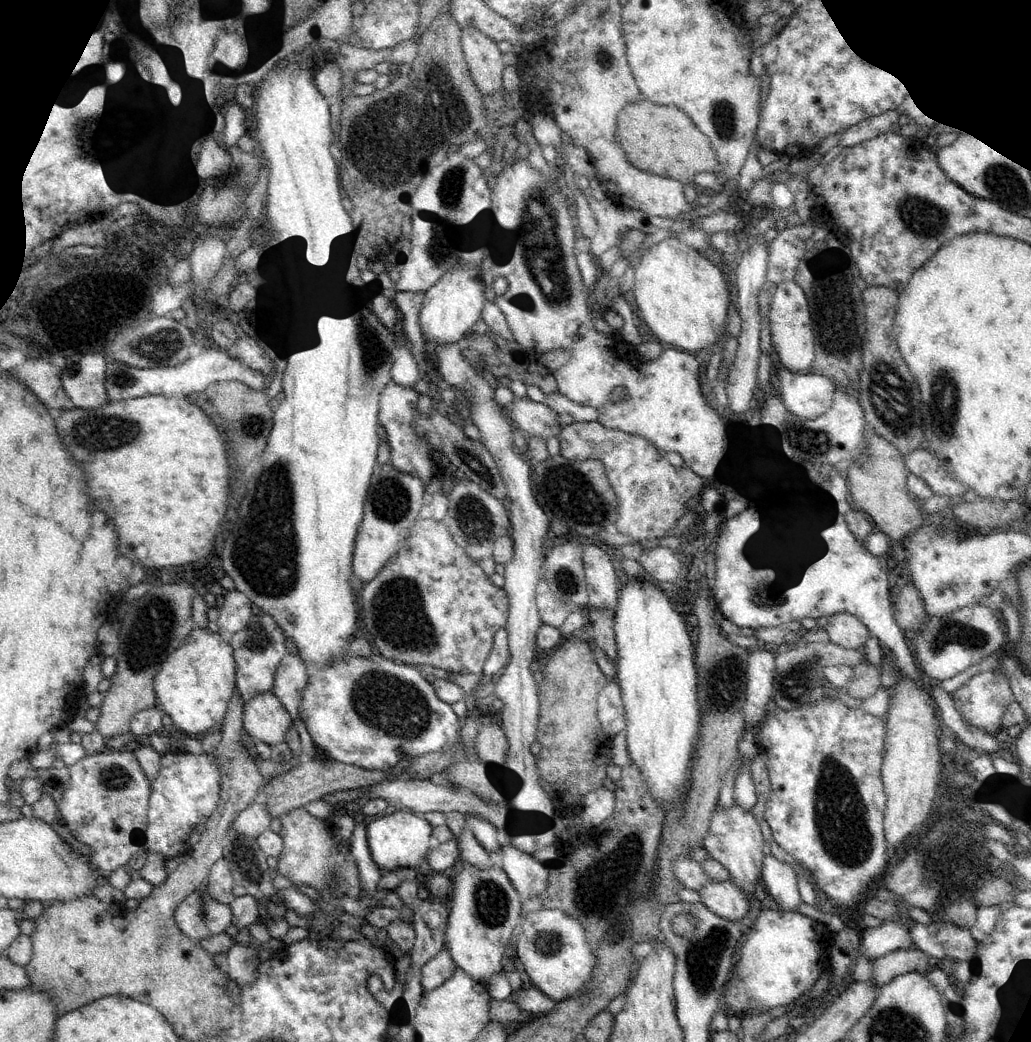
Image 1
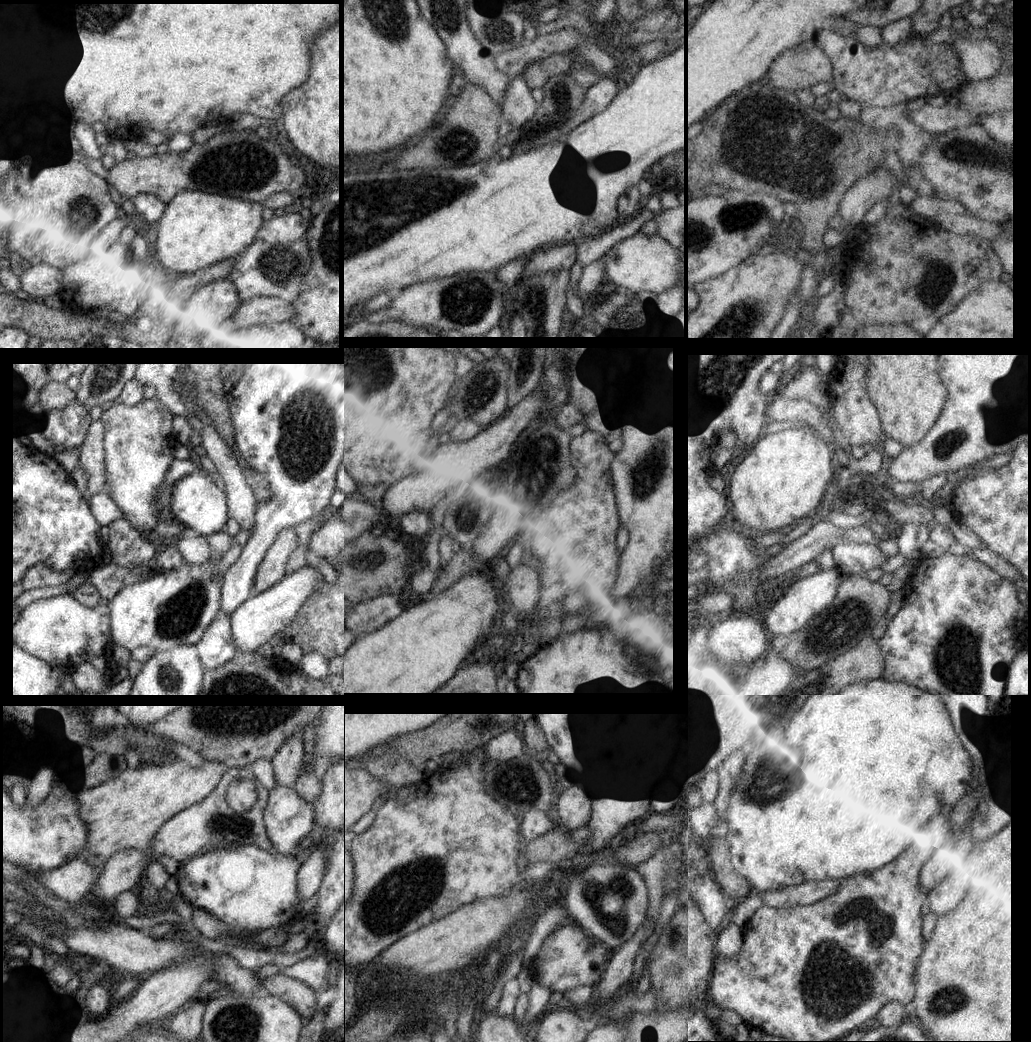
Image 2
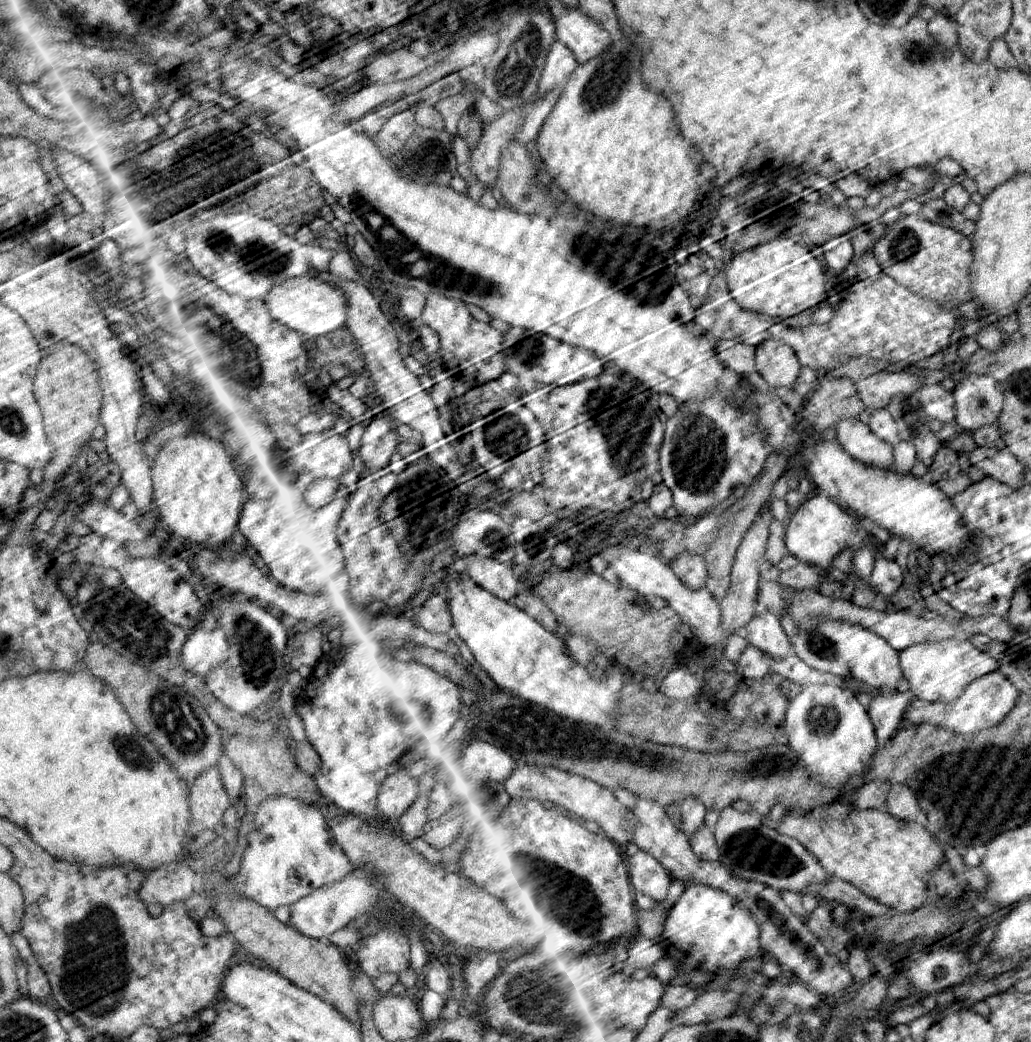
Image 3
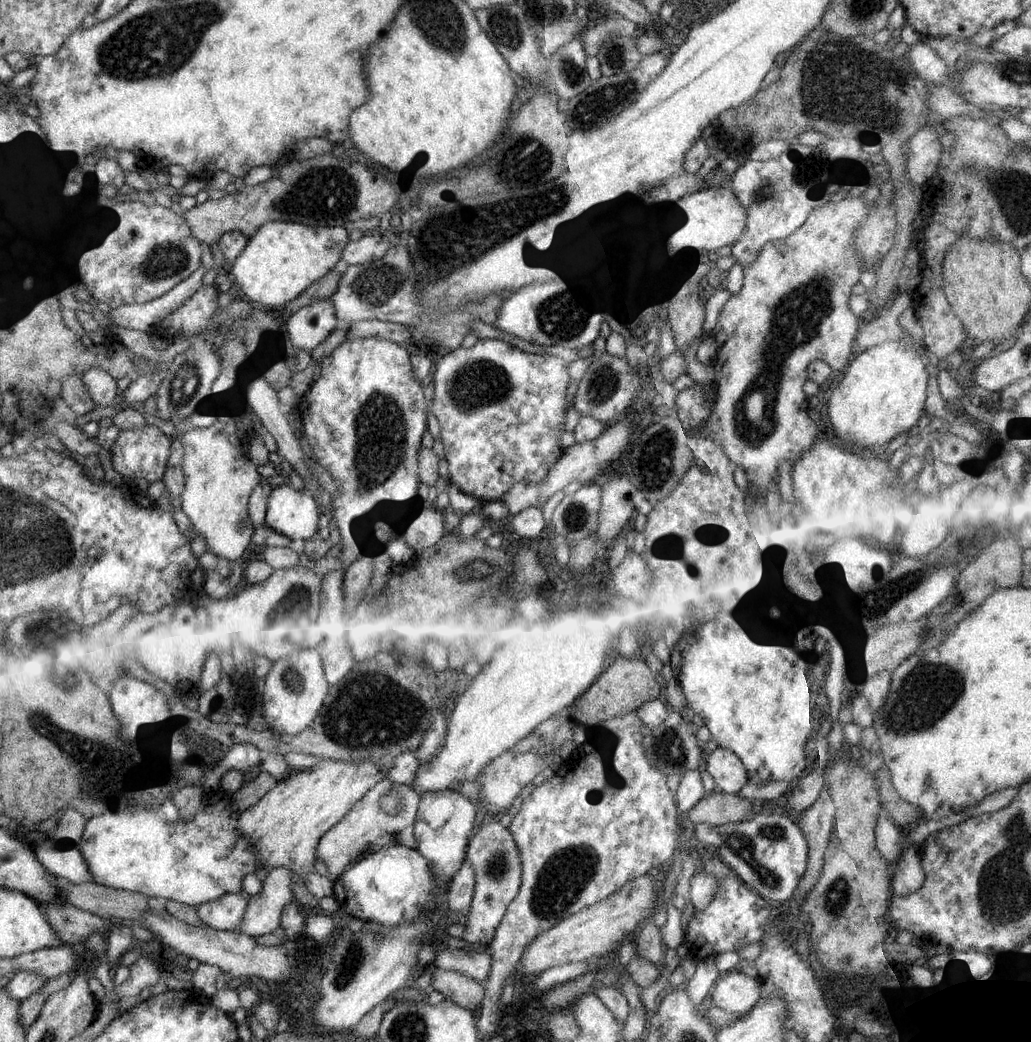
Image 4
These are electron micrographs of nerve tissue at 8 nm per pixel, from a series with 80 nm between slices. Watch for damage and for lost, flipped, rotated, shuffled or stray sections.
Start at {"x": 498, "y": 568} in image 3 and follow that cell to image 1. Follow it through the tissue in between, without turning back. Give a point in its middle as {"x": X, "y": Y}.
{"x": 602, "y": 589}

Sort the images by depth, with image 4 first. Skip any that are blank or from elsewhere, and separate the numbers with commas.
4, 2, 1, 3

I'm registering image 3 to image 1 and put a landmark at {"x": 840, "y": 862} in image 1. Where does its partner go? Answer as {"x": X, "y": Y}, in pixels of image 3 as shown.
{"x": 607, "y": 921}

